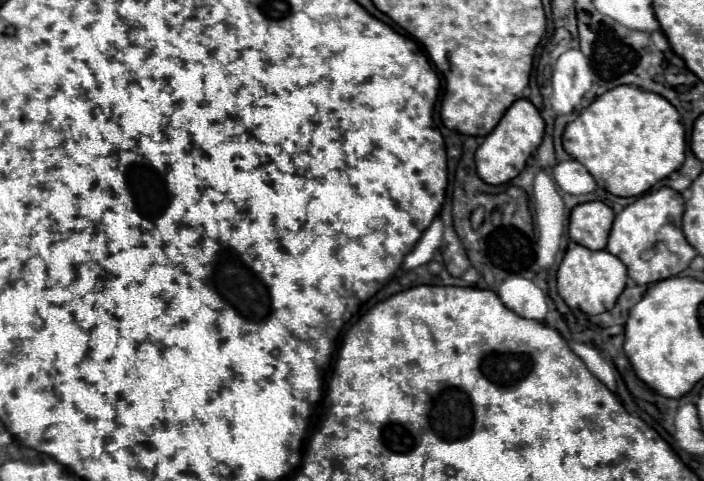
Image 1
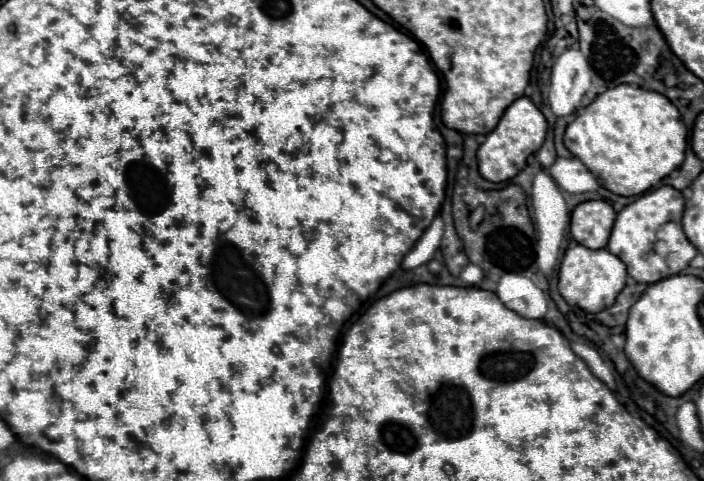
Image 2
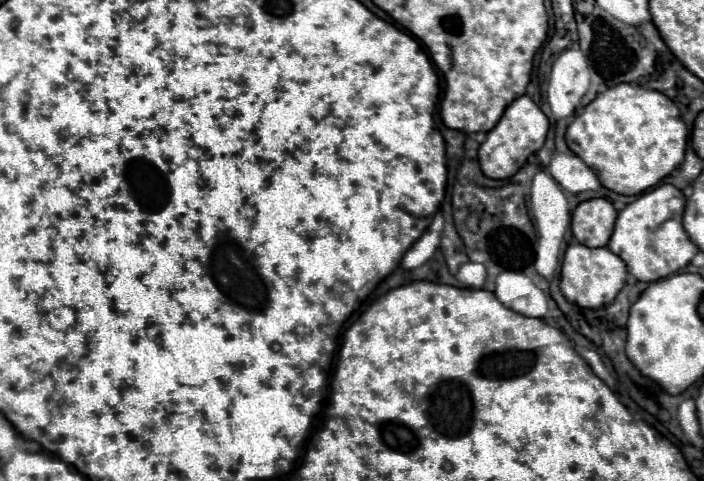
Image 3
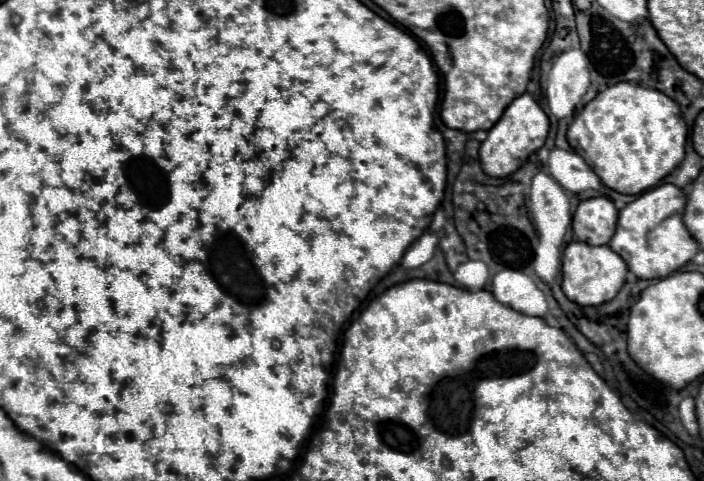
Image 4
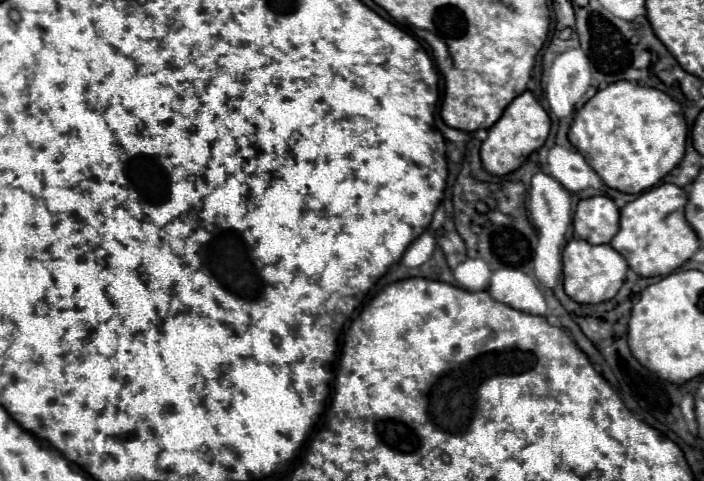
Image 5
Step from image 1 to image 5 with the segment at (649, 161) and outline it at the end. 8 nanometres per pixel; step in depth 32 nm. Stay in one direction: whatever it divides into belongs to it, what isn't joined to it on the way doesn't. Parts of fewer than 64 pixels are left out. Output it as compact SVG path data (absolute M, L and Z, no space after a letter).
M618 80L598 90L574 116L568 138L610 188L642 194L684 158L686 120L680 104L656 88Z

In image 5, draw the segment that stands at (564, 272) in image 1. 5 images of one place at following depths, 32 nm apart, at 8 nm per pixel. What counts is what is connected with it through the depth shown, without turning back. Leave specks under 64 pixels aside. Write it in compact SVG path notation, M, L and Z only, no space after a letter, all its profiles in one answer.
M572 238L566 244L562 252L562 264L564 264L564 290L572 300L580 304L598 304L614 298L620 286L624 284L628 272L624 256L620 256L610 244L594 246L580 238Z

